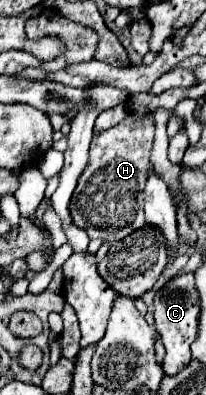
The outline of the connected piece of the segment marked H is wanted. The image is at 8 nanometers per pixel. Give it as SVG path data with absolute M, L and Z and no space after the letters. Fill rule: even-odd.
M129 113L119 125L115 125L113 129L104 131L95 135L89 149L89 161L85 171L79 177L79 183L73 191L71 197L71 219L77 227L81 227L83 231L87 231L87 235L91 239L101 239L101 241L119 241L127 235L131 235L133 231L141 229L145 225L145 215L143 215L143 189L147 183L147 177L151 173L157 173L153 163L151 163L151 147L153 147L153 137L155 137L155 121L143 119L139 115ZM101 171L101 181L91 181L91 177Z

